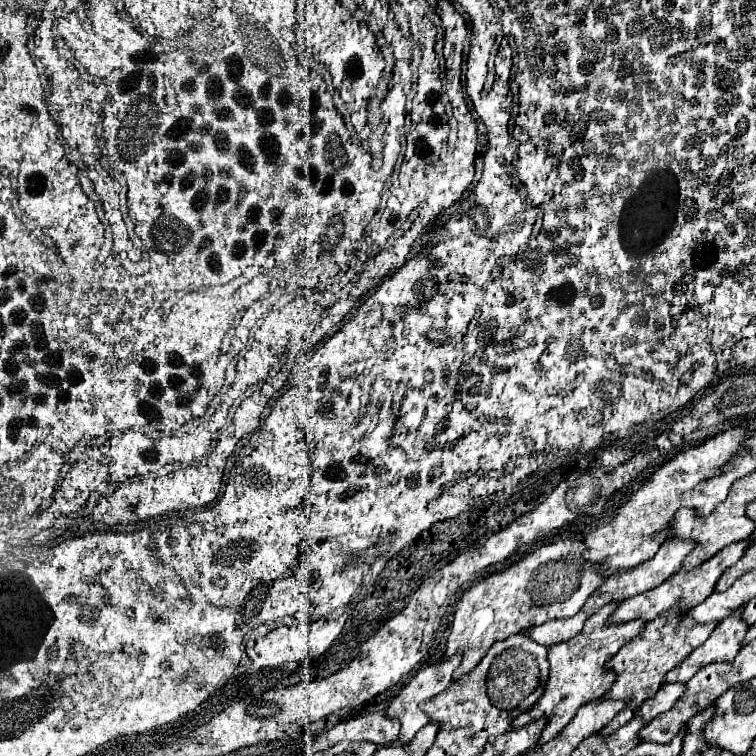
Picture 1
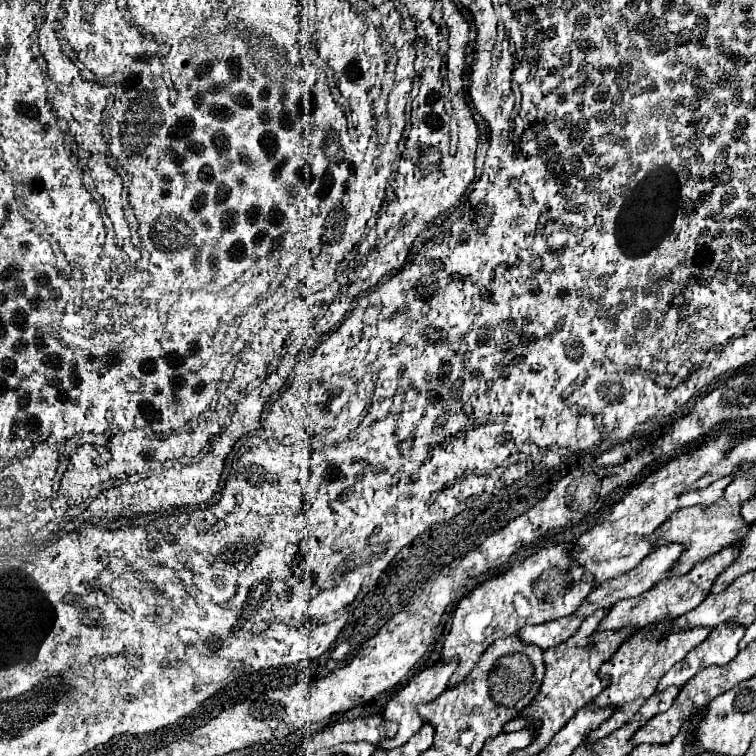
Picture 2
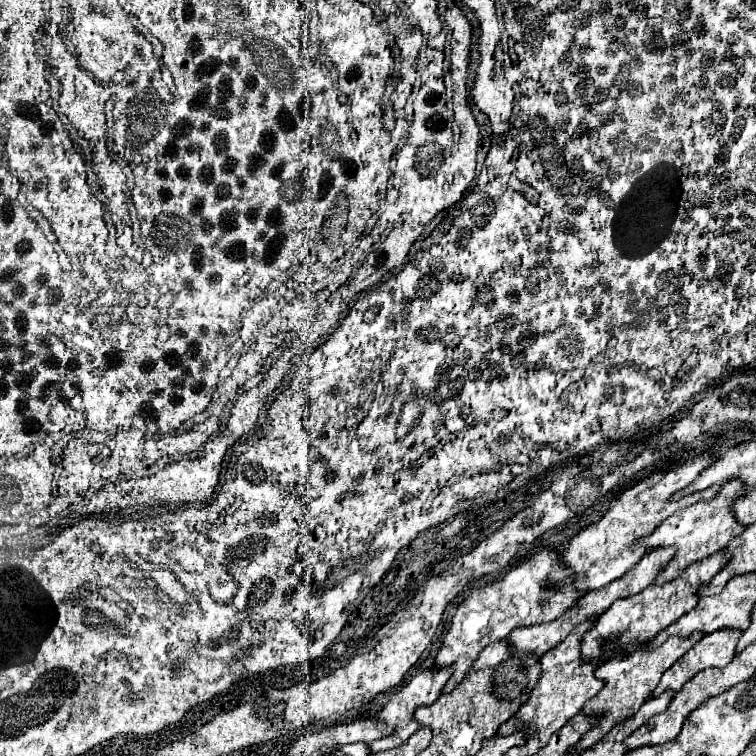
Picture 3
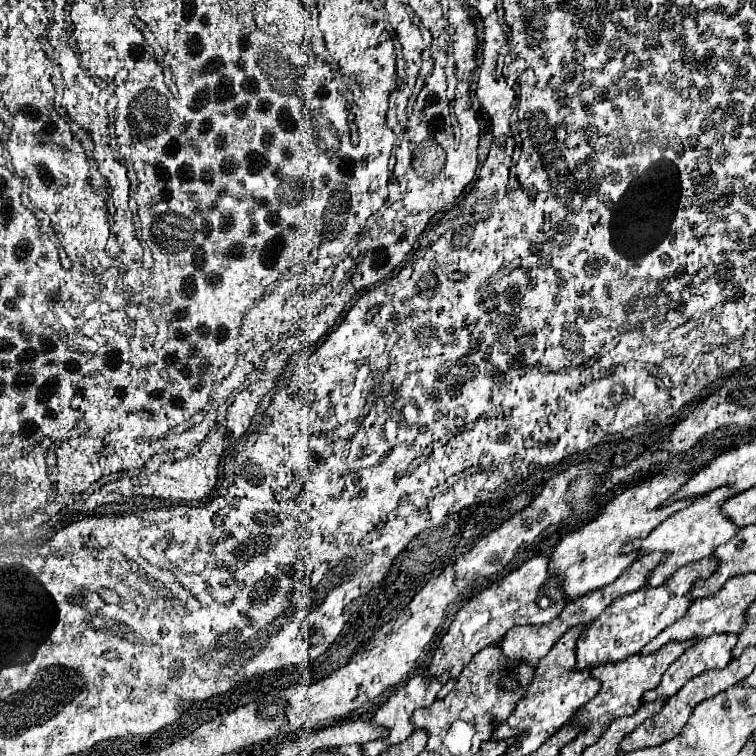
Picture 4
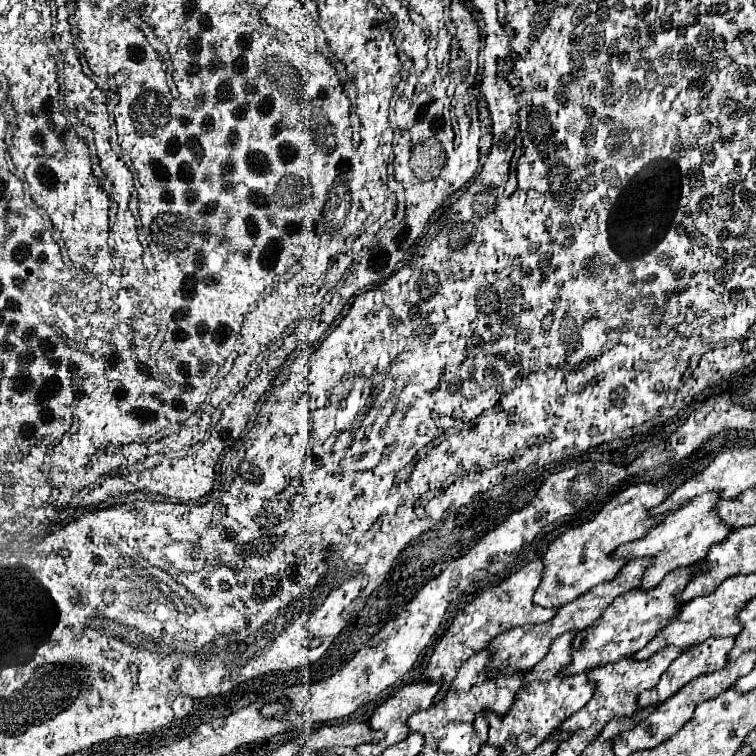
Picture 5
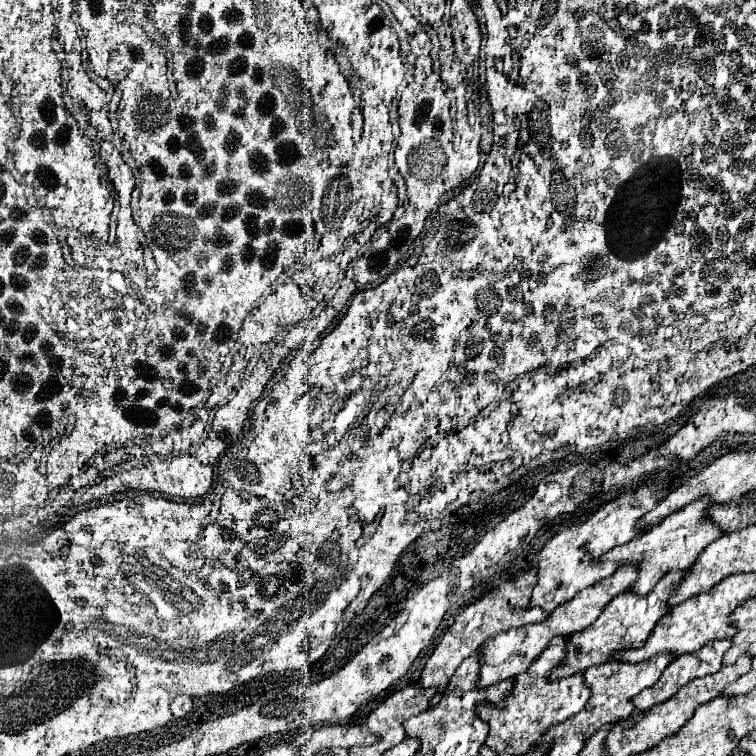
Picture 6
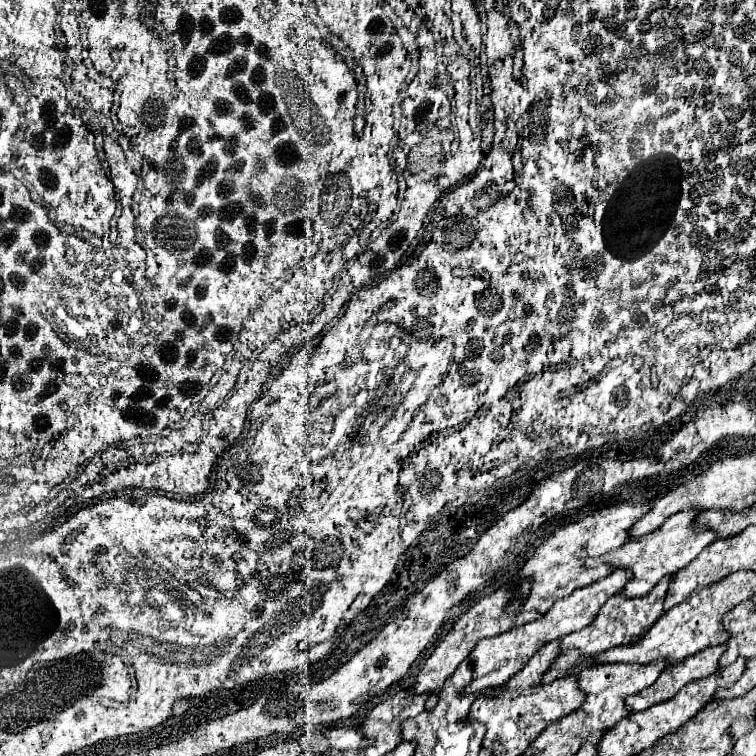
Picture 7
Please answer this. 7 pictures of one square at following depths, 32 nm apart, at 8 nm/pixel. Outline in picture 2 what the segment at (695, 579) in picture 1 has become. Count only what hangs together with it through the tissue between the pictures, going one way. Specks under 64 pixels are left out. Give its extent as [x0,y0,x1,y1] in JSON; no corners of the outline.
[600,546,740,630]

